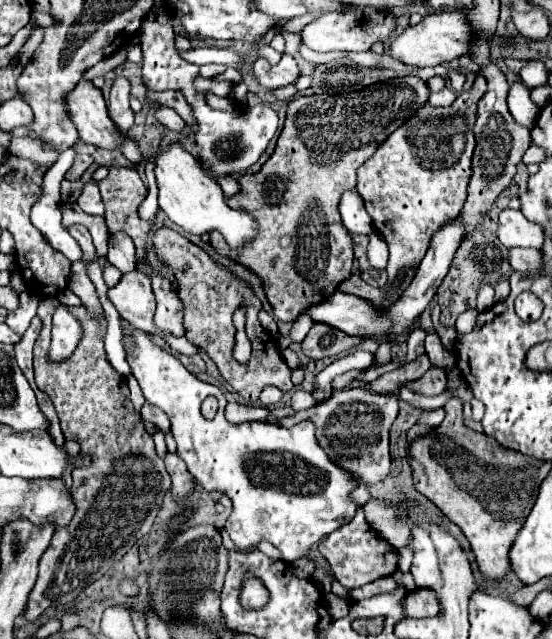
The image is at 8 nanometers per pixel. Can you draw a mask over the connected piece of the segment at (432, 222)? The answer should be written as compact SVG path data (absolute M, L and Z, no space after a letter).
M476 74L476 80L468 92L458 94L456 100L446 108L432 108L430 104L420 108L408 122L404 122L396 132L392 132L386 138L386 142L374 152L372 158L368 158L360 166L360 172L358 172L360 196L366 202L366 210L372 216L376 230L382 234L382 238L388 242L388 248L390 248L388 282L384 286L386 292L378 290L378 292L370 294L368 286L364 286L364 280L360 276L352 274L348 280L342 282L342 286L338 290L368 298L376 306L386 306L388 302L394 302L398 298L398 294L402 294L406 290L406 286L414 278L414 264L420 264L434 232L438 232L438 228L442 228L442 224L446 224L446 220L456 218L462 210L462 202L466 198L466 186L468 186L468 180L472 174L470 158L472 158L474 144L476 144L474 134L472 134L474 120L476 120L476 104L484 92L486 92L486 80L482 74Z

